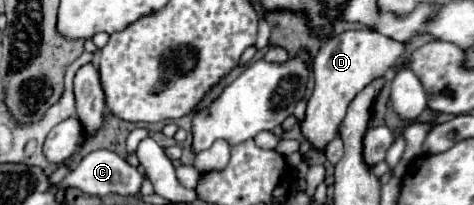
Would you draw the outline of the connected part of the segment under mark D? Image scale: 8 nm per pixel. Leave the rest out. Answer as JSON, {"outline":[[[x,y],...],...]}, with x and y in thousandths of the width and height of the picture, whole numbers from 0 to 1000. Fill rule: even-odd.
{"outline":[[[732,146],[686,205],[660,293],[665,439],[648,498],[643,585],[635,595],[643,673],[656,683],[665,722],[681,732],[711,663],[711,624],[749,459],[757,459],[757,439],[766,439],[778,400],[804,380],[825,322],[833,322],[850,254],[850,205],[816,185],[791,146]]]}

